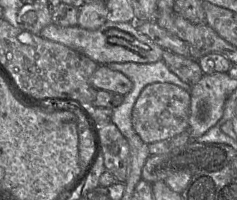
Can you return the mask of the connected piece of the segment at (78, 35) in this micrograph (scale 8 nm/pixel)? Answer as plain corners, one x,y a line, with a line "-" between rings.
106,22
96,30
87,30
80,26
60,27
51,23
45,26
39,35
53,42
60,43
73,49
99,65
108,63
155,63
162,60
164,49
155,44
150,38
143,35
136,29
135,23
114,23

